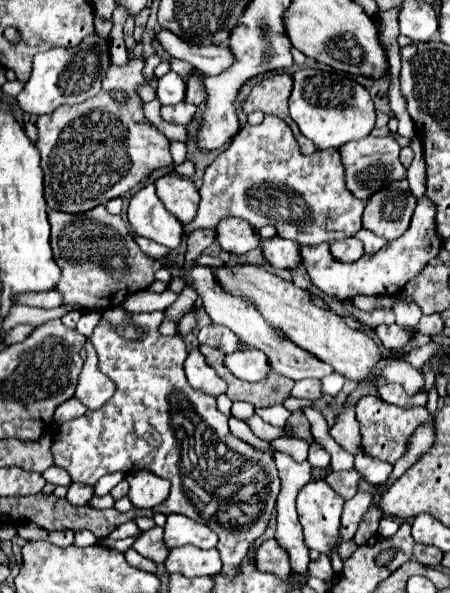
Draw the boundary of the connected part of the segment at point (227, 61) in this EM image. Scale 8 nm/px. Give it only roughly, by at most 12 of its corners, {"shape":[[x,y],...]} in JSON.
{"shape":[[161,30],[157,40],[179,60],[207,76],[235,64],[229,46],[187,44]]}

